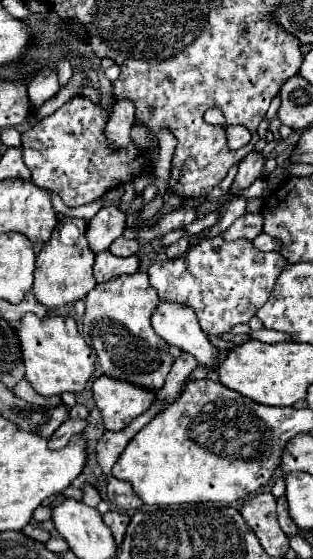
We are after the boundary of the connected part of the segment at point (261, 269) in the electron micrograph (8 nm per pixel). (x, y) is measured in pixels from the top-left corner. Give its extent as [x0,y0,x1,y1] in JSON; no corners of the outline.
[147,235,291,337]

